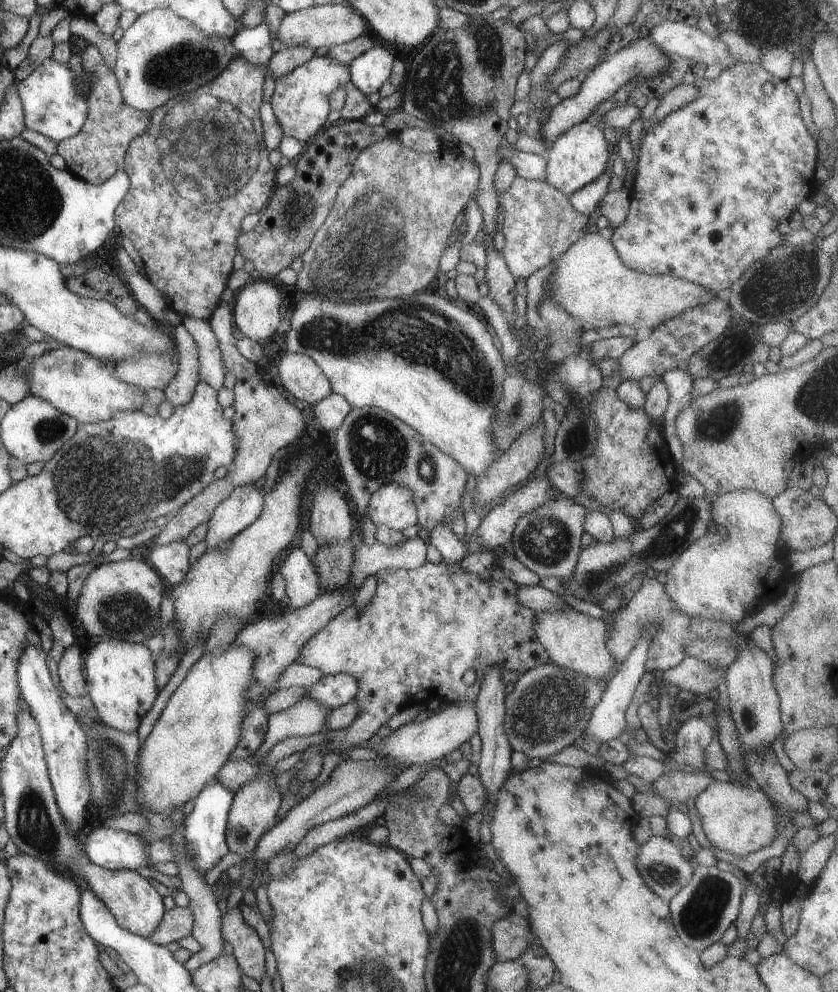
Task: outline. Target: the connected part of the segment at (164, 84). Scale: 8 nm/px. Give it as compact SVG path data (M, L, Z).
M154 8L154 10L140 14L136 22L124 30L124 34L117 43L117 58L112 71L118 80L126 105L152 113L162 104L181 97L182 94L193 93L200 86L218 78L235 56L236 50L232 46L232 40L220 38L220 36L208 36L202 30L192 26L188 20L174 14L172 10Z

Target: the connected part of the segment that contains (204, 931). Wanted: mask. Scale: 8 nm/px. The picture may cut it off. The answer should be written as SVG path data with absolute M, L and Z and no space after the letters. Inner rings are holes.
M183 807L174 808L169 813L172 822L174 823L174 830L171 837L172 851L174 852L174 862L178 868L178 877L181 880L181 888L184 893L190 898L190 910L192 910L192 918L194 918L193 928L191 935L198 940L198 943L202 948L198 953L193 953L192 956L181 964L192 973L198 966L207 964L212 960L216 960L218 956L221 956L224 951L224 940L222 938L222 914L218 909L216 894L214 894L214 887L207 884L205 880L205 873L198 870L198 866L194 864L194 858L190 858L186 854L186 838L184 838L184 823L186 822L186 816L183 814Z

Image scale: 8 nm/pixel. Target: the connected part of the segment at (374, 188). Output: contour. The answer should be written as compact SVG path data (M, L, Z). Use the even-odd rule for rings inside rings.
M398 132L390 133L384 140L380 140L380 142L376 142L366 148L356 158L352 174L338 190L336 201L332 206L332 210L330 210L330 214L326 216L326 220L314 234L308 250L301 256L304 266L298 272L296 288L299 288L302 292L310 293L310 295L317 295L321 299L332 299L344 303L358 303L370 299L402 298L403 295L424 291L434 280L436 273L439 272L440 260L442 254L447 250L448 240L453 234L452 226L454 226L456 218L462 211L465 211L470 200L476 200L478 194L480 194L480 176L478 162L474 158L467 159L458 150L457 146L445 144L441 150L435 152L418 152L418 150L412 150L408 146L402 146L402 140L398 140Z

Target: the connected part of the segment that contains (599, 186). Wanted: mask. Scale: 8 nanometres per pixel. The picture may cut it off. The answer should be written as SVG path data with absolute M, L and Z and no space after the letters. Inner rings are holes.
M604 172L597 180L590 182L587 186L580 188L577 192L568 195L570 206L578 212L589 217L599 207L603 197L606 197L609 189L611 174Z

